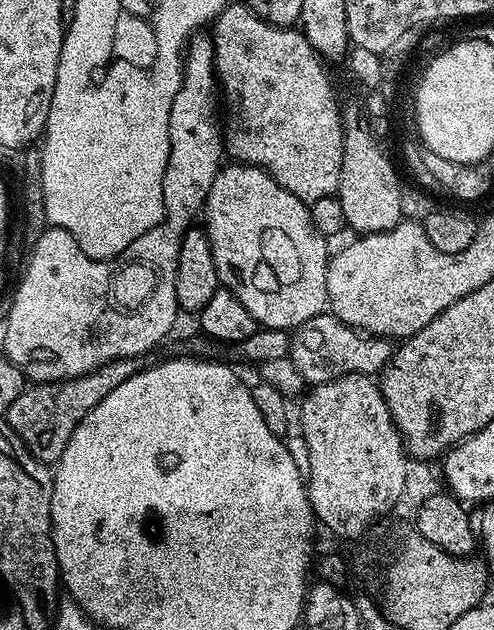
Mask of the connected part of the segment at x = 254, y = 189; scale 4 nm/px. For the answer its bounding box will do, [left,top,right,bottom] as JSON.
[202,162,330,330]

